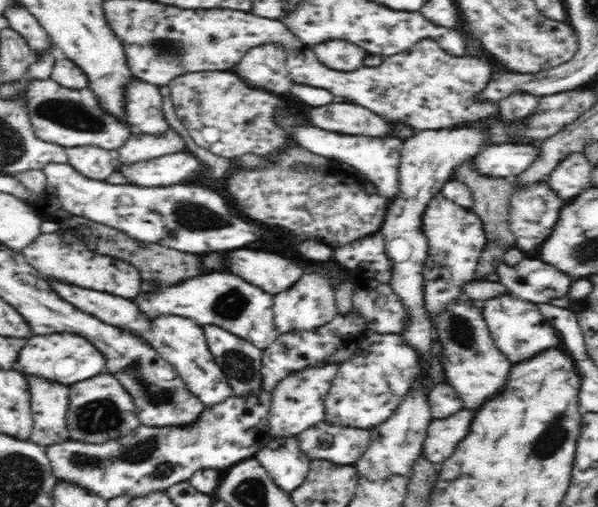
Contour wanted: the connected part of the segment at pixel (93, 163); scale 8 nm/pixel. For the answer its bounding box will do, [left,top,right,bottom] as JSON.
[64,146,116,181]

